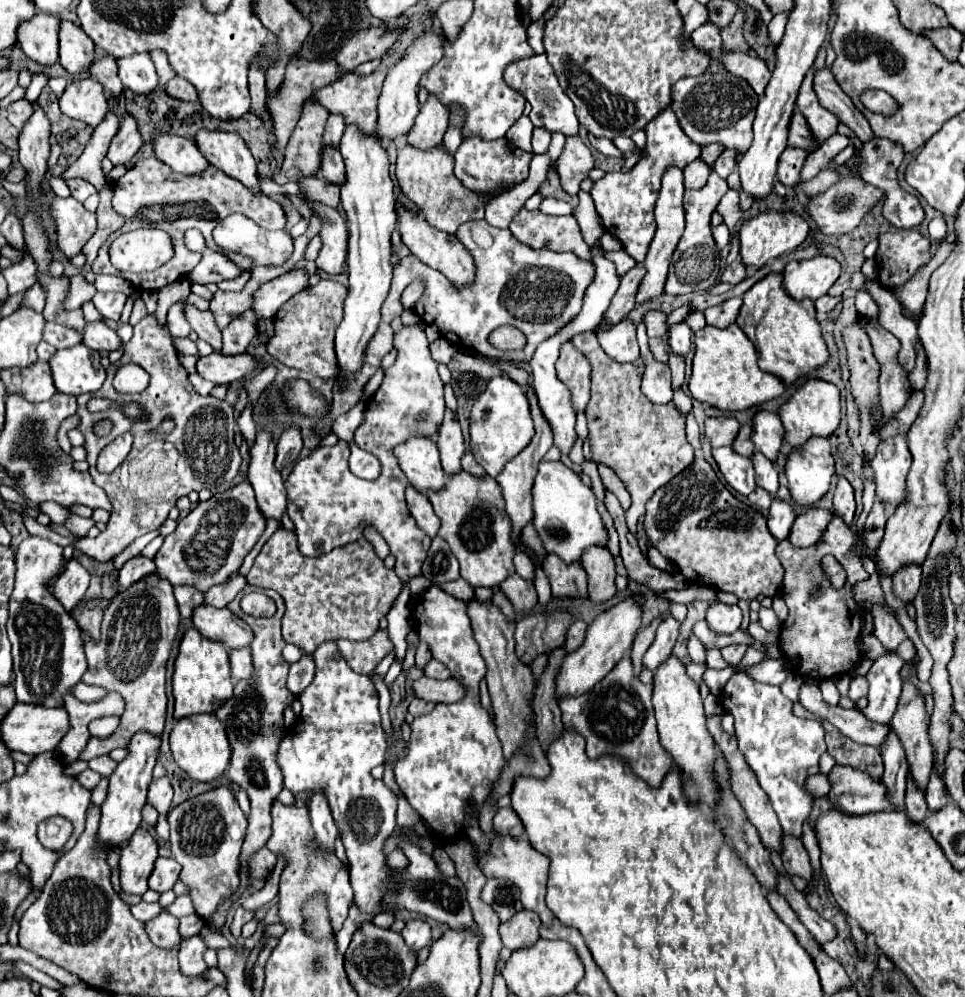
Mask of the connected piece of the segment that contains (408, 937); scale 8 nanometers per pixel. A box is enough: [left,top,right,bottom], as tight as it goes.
[401,919,431,951]

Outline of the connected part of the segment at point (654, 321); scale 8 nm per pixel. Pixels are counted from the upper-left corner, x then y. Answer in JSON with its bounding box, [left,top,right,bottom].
[645,311,667,337]

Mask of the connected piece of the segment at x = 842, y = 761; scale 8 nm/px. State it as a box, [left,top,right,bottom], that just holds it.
[821,721,883,779]

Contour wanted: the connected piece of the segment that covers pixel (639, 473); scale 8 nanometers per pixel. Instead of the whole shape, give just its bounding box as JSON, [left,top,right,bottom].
[571,331,693,535]

